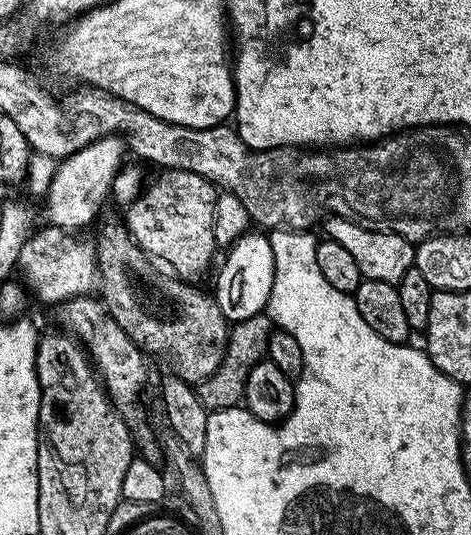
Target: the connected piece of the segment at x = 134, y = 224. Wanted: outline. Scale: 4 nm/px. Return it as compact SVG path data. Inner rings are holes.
M169 168L158 174L160 176L152 184L150 181L140 196L126 206L127 230L142 252L156 261L164 260L176 277L195 278L191 276L201 275L217 253L213 238L216 185L189 170Z

